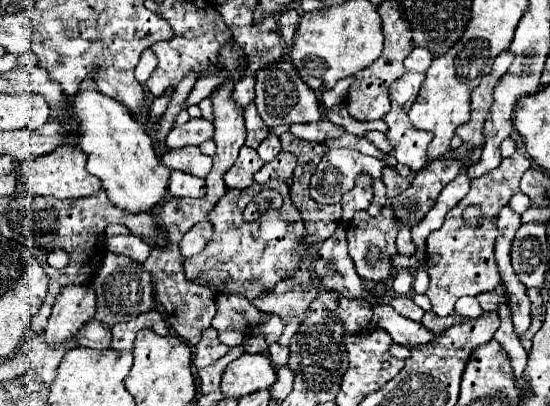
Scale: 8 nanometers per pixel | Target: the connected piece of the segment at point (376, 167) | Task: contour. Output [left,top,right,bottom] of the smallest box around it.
[311,149,385,203]

